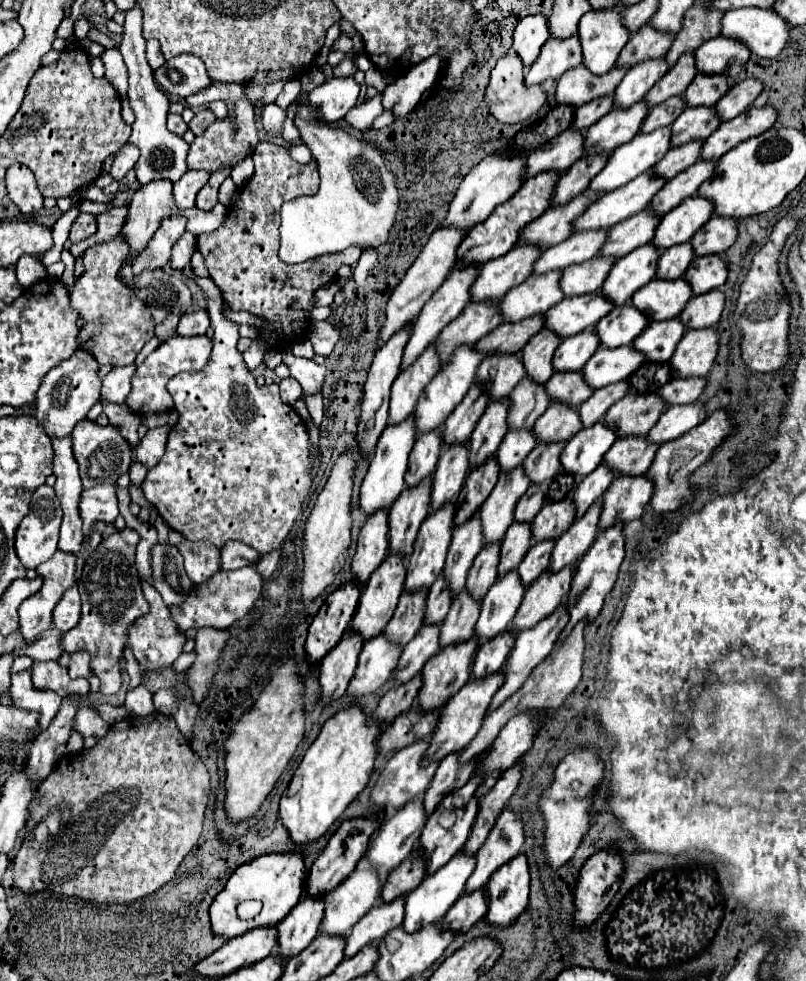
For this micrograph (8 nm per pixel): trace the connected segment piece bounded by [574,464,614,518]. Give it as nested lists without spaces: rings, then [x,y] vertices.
[[[604,464],[598,466],[598,470],[594,470],[594,474],[588,474],[586,478],[582,478],[576,488],[574,488],[574,504],[576,504],[576,518],[582,518],[582,514],[586,514],[588,506],[600,498],[608,484],[612,484],[614,474],[610,468],[606,468]]]

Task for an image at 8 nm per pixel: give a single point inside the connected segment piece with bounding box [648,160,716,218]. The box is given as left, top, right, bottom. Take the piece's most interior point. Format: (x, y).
(685, 185)

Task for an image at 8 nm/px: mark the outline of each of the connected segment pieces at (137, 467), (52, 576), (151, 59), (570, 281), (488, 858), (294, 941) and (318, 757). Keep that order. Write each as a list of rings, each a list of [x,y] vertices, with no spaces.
[[[134,462],[132,466],[130,466],[130,480],[132,480],[132,484],[134,486],[142,486],[142,482],[144,482],[144,478],[146,478],[146,468],[140,464],[140,462]]]
[[[56,550],[56,554],[46,564],[36,568],[36,572],[44,580],[44,584],[34,596],[26,598],[26,602],[22,602],[22,606],[18,608],[20,632],[26,638],[26,642],[36,640],[38,636],[42,636],[52,626],[52,610],[58,604],[58,600],[62,598],[64,590],[74,584],[74,570],[76,570],[76,554],[62,554],[62,550]]]
[[[156,39],[147,40],[146,59],[153,70],[156,70],[165,62],[158,40]]]
[[[590,258],[588,262],[582,262],[578,266],[570,266],[562,272],[560,278],[560,288],[564,296],[580,296],[580,294],[590,294],[596,292],[606,274],[610,272],[614,258]]]
[[[504,808],[494,828],[490,830],[486,842],[474,856],[476,868],[464,886],[464,894],[484,888],[484,884],[500,866],[504,866],[506,862],[510,862],[514,856],[520,854],[522,844],[524,844],[522,822],[514,816],[510,808]]]
[[[302,896],[294,910],[290,910],[290,914],[276,926],[278,930],[276,954],[284,960],[298,956],[316,938],[322,914],[324,914],[322,898],[314,900]]]
[[[358,706],[338,712],[322,726],[318,738],[304,754],[288,790],[280,798],[278,816],[294,844],[304,846],[322,838],[366,786],[378,756],[376,738],[380,732],[382,726],[372,718],[366,718]]]

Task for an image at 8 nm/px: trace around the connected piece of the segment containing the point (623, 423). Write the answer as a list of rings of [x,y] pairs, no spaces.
[[[628,392],[604,416],[604,424],[616,430],[616,436],[646,436],[664,412],[658,394]]]

